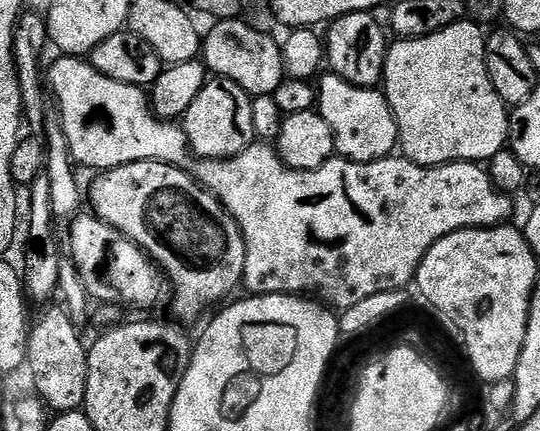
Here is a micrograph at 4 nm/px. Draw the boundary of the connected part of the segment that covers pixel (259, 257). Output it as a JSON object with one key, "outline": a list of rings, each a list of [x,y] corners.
{"outline":[[[66,55],[56,56],[56,61],[52,63],[51,70],[47,69],[45,81],[55,92],[55,101],[59,104],[57,116],[63,123],[65,139],[69,143],[71,160],[76,166],[84,165],[87,169],[94,171],[106,171],[116,169],[129,163],[138,161],[160,161],[166,165],[176,165],[179,169],[189,170],[192,177],[199,182],[202,188],[206,189],[220,206],[227,208],[226,216],[234,221],[243,236],[245,243],[245,271],[243,272],[242,284],[247,285],[246,292],[251,295],[262,295],[265,293],[289,293],[292,295],[310,295],[314,300],[330,307],[335,311],[342,311],[353,307],[353,303],[361,303],[361,299],[369,299],[369,295],[377,295],[381,291],[397,289],[406,290],[415,280],[415,273],[419,270],[419,263],[429,247],[437,243],[445,235],[456,233],[462,229],[488,229],[491,225],[502,225],[508,220],[511,213],[512,198],[506,193],[500,193],[495,188],[495,184],[489,179],[486,168],[482,164],[474,161],[454,161],[448,165],[418,165],[407,160],[402,155],[392,155],[382,157],[379,161],[370,161],[362,165],[356,161],[345,161],[342,159],[332,159],[325,162],[321,167],[313,171],[297,171],[291,169],[280,158],[274,148],[267,143],[252,143],[245,151],[241,151],[232,157],[226,157],[224,161],[208,161],[206,159],[193,160],[191,146],[187,143],[187,136],[183,134],[182,128],[175,121],[165,121],[162,117],[156,117],[152,112],[148,94],[138,85],[129,83],[117,83],[117,79],[109,79],[109,75],[101,75],[91,65],[90,60],[82,57],[68,57]]]}

